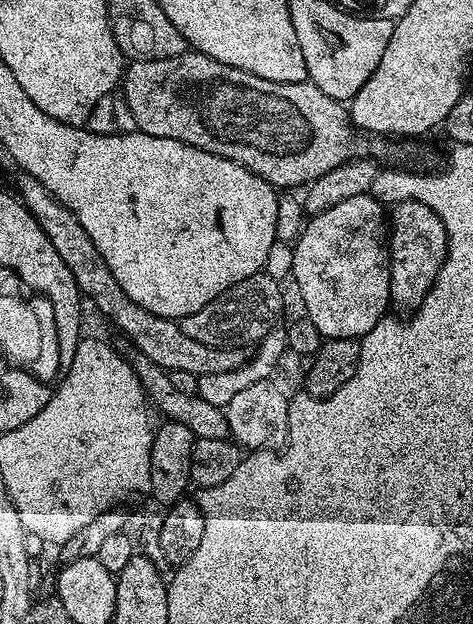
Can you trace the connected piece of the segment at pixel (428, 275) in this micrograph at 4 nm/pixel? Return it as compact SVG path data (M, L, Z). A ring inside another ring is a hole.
M407 200L392 208L387 235L389 298L394 308L412 311L421 305L437 278L448 253L446 229L442 221L422 201Z

